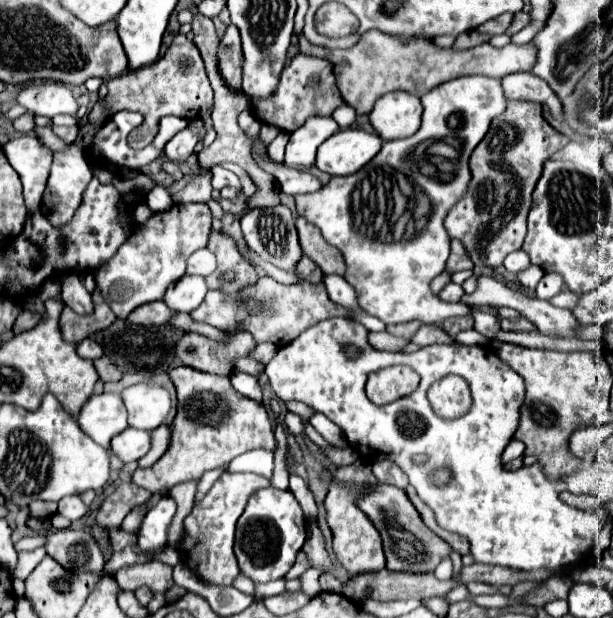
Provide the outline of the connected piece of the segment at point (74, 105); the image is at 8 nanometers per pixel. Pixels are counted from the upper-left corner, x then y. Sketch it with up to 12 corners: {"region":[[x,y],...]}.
{"region":[[58,82],[26,86],[16,102],[32,114],[76,118],[78,102]]}

